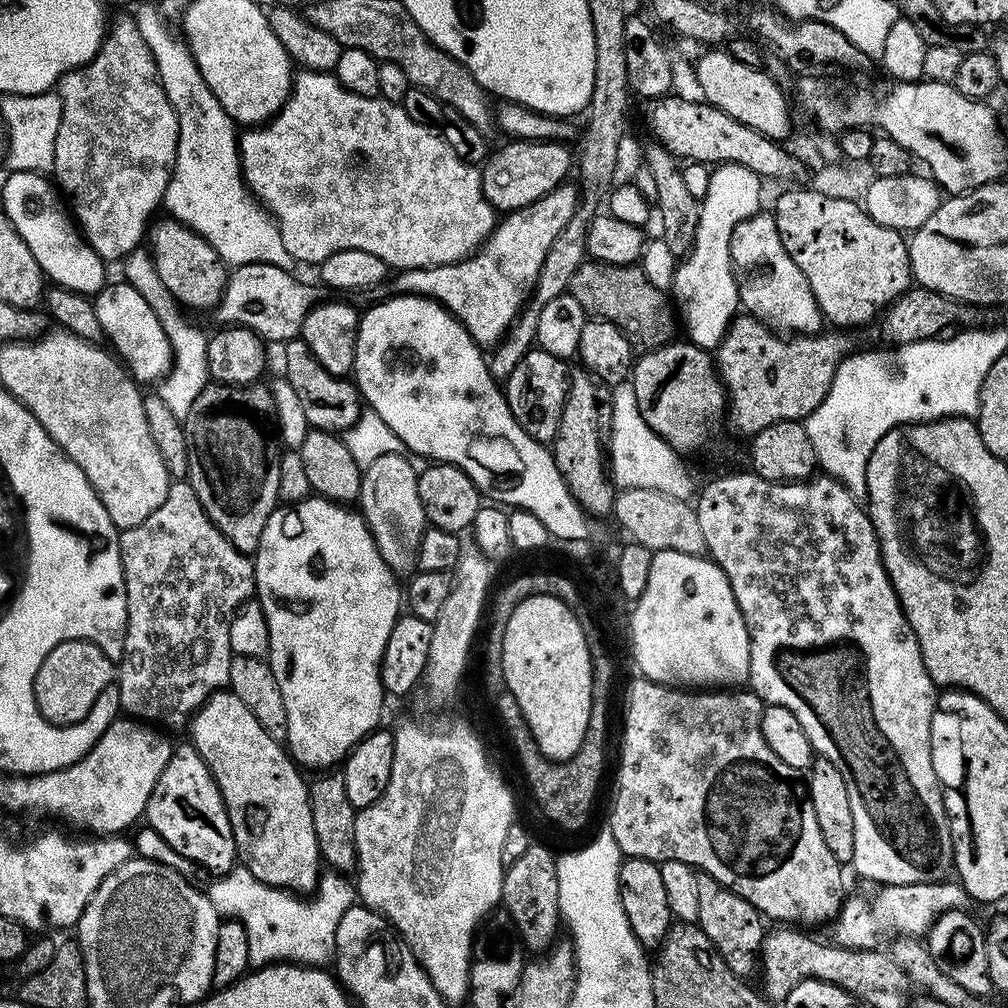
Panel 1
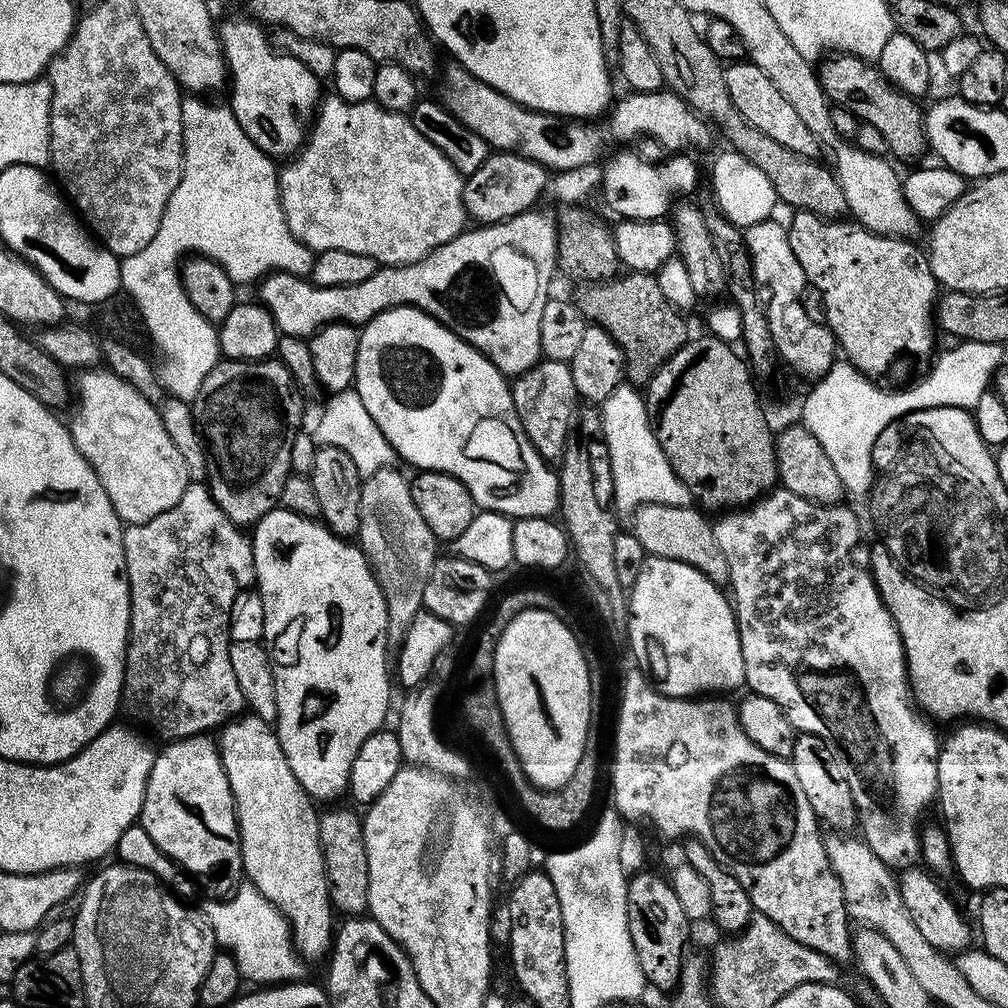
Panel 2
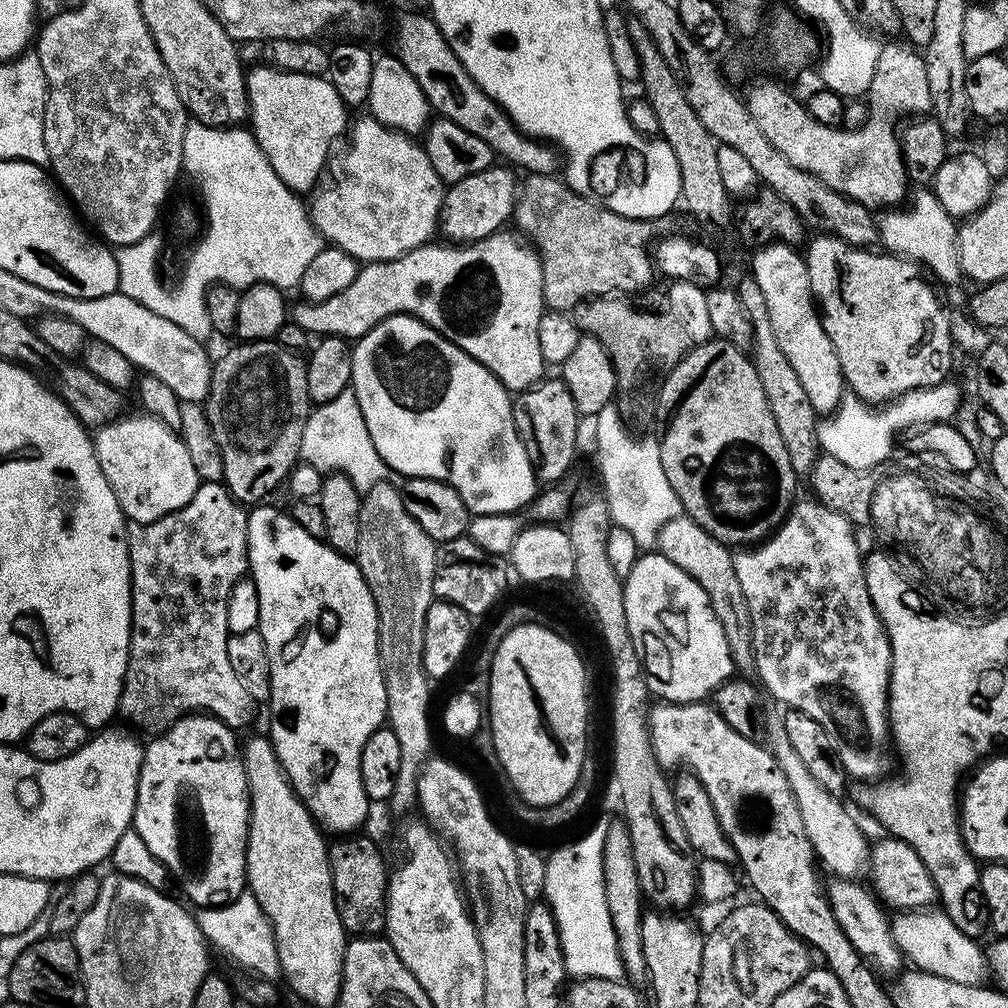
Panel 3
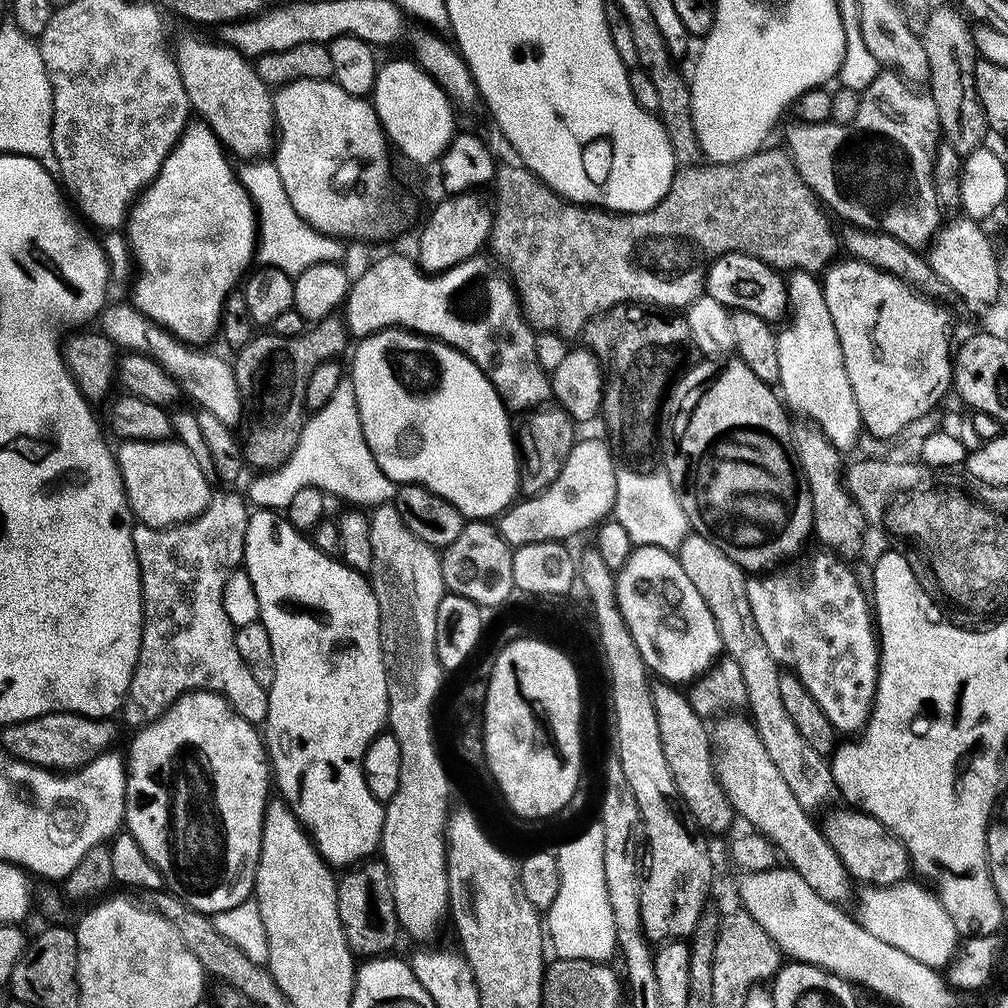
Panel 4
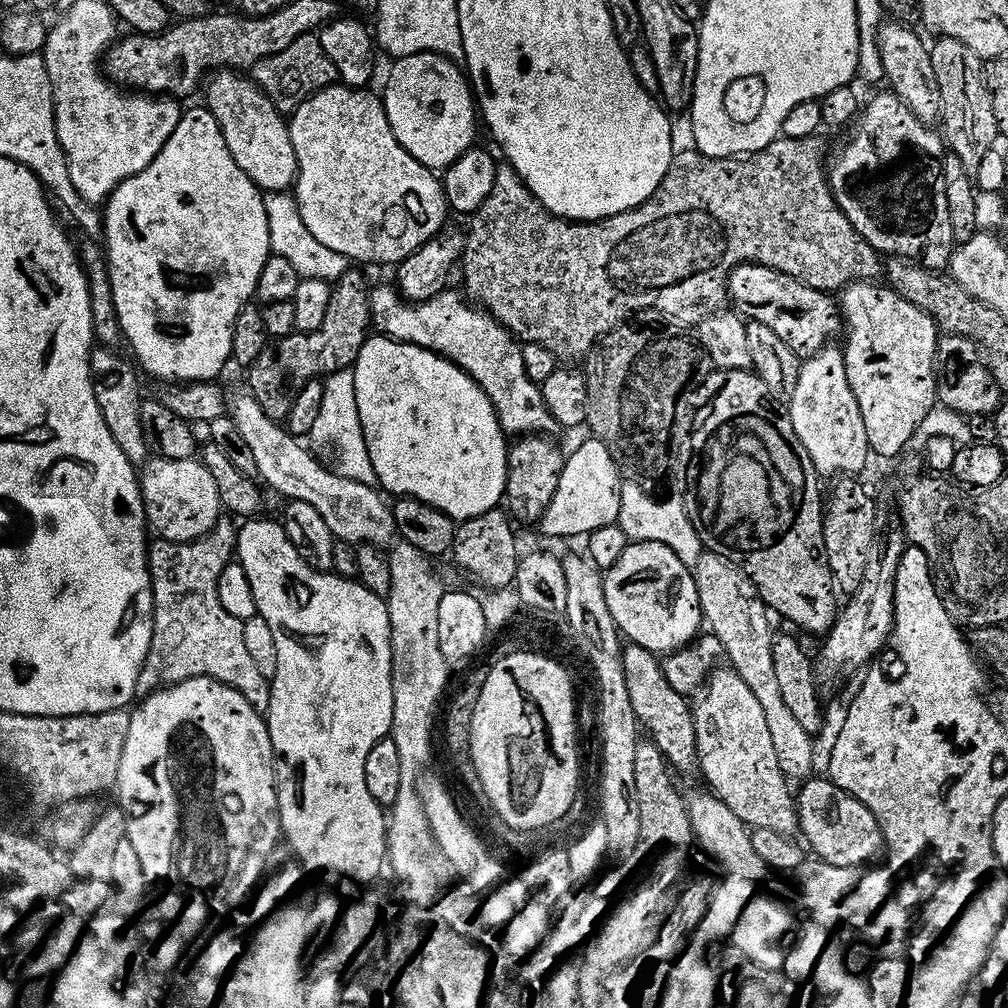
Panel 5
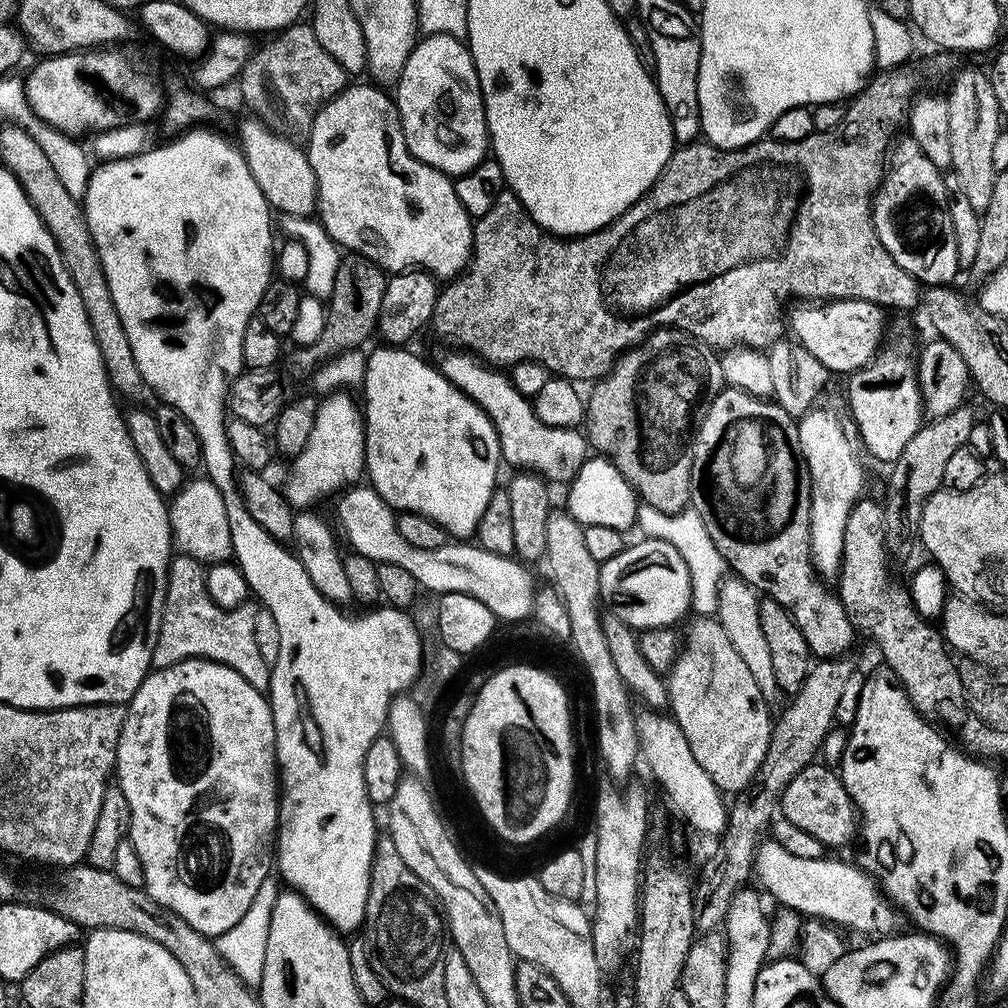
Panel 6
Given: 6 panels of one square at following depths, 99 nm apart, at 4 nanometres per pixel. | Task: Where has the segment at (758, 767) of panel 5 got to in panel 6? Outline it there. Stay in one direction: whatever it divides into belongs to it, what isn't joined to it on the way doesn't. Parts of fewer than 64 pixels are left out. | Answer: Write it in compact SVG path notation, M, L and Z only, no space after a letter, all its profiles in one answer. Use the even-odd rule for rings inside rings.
M696 618L696 621L682 636L683 647L680 656L672 664L672 671L667 673L668 708L670 716L681 727L690 751L698 764L706 770L716 783L721 793L739 794L751 785L756 777L758 766L762 766L762 758L766 758L766 750L772 737L773 713L768 713L769 701L764 699L762 690L758 690L758 682L754 682L754 674L750 674L746 662L734 648L726 630L722 630L720 621L715 618Z

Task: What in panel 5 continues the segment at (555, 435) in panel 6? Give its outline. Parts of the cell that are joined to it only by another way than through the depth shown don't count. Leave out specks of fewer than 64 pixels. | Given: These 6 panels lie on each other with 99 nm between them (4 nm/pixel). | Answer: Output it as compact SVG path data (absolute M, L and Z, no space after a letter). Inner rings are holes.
M391 283L381 288L373 287L370 292L371 327L377 333L388 336L392 340L401 340L407 344L417 344L426 350L444 356L470 377L490 398L492 408L500 423L505 437L530 436L533 434L552 434L558 425L550 410L546 410L546 402L540 393L540 386L535 384L526 374L526 366L522 366L522 344L507 328L502 327L485 309L469 302L459 291L445 290L428 300L409 302L403 299Z

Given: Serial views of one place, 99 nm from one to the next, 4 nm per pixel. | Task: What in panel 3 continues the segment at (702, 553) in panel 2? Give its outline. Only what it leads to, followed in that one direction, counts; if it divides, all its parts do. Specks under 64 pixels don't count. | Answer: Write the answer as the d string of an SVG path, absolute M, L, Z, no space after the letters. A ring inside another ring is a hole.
M686 515L676 516L661 527L655 547L660 555L670 558L674 566L686 570L686 574L690 574L698 582L698 586L706 590L706 598L710 598L710 606L718 622L722 622L722 634L726 634L733 665L737 669L755 669L750 610L746 610L746 594L742 594L738 574L734 574L733 549L702 530L698 522Z

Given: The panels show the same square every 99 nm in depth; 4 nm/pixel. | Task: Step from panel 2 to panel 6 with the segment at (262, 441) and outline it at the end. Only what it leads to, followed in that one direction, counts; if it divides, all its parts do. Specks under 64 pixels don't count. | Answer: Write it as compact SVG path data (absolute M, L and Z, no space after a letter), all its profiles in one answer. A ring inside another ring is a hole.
M344 254L340 257L338 274L334 274L334 290L326 298L328 317L322 330L322 338L316 344L293 347L292 368L298 375L307 377L326 360L339 356L341 352L359 349L376 332L378 314L382 310L382 298L386 294L388 276L372 260L365 256Z

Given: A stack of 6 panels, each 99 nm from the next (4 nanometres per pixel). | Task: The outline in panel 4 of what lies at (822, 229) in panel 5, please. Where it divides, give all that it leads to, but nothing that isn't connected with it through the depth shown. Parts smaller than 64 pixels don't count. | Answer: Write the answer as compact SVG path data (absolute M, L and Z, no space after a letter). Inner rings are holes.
M765 146L760 149L759 152L750 154L746 157L745 160L740 160L736 164L713 164L711 162L701 163L699 166L684 166L677 171L676 177L670 182L670 190L666 190L666 194L660 201L653 206L650 210L645 212L610 212L603 208L593 208L591 206L585 206L582 204L573 204L571 200L564 199L563 196L559 196L555 190L550 186L546 186L546 182L542 182L537 178L530 169L524 167L523 164L519 162L513 162L513 164L504 164L501 163L496 169L496 175L494 177L494 189L496 188L496 200L494 196L494 207L492 210L492 233L488 235L487 247L492 248L491 255L494 257L495 263L499 265L501 269L506 270L507 275L510 277L515 290L516 295L520 297L520 306L524 313L525 320L532 325L533 329L542 331L542 332L553 332L559 336L565 338L573 338L572 336L579 337L586 325L589 324L592 319L599 317L601 314L609 312L612 307L616 304L631 304L633 302L643 302L648 306L659 306L662 308L667 308L669 310L684 310L687 309L689 304L692 304L698 299L699 296L704 292L704 273L709 264L713 260L718 259L720 256L725 256L727 252L741 252L747 256L753 256L758 258L762 262L771 264L773 268L777 270L783 270L783 268L788 268L787 270L799 270L802 272L811 272L813 274L823 273L824 269L828 267L829 264L833 263L837 259L838 253L836 253L836 248L838 252L838 232L835 232L832 229L832 224L828 219L830 219L829 213L825 211L822 207L819 200L816 199L815 194L804 184L804 179L798 174L798 170L794 166L791 156L788 155L787 151L783 147L780 148L771 148L771 146Z

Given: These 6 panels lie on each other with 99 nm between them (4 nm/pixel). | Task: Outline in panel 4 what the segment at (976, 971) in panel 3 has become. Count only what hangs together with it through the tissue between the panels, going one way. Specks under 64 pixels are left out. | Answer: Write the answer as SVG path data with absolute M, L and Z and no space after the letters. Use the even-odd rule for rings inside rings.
M912 883L891 884L888 888L861 887L859 889L860 897L858 897L859 892L855 897L855 900L857 899L855 915L858 917L860 925L866 930L870 930L870 934L874 934L874 938L882 938L882 942L887 942L890 946L898 946L898 950L902 950L902 954L910 954L910 958L918 958L918 962L926 962L926 966L937 970L947 969L958 952L956 924L952 921L951 914L947 912L949 909L935 895L932 897L922 885Z

